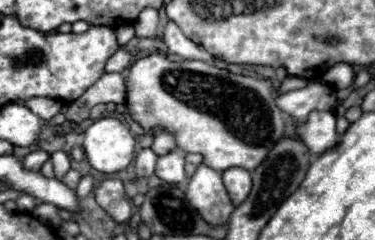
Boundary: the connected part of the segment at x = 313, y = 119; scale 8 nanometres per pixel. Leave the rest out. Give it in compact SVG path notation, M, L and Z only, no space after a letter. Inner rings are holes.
M313 110L305 122L297 122L295 132L309 148L311 156L319 156L325 150L333 148L339 138L339 134L335 132L335 114L319 110Z

